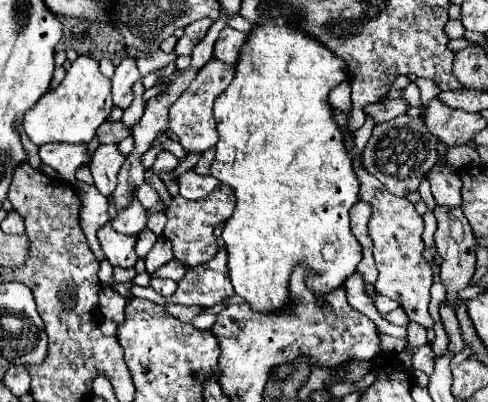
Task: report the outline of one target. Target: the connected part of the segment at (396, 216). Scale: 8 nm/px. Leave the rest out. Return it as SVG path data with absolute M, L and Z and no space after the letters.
M354 160L354 172L360 180L360 198L370 202L372 204L372 218L370 218L370 238L374 242L374 260L376 260L376 268L380 272L378 280L376 280L376 286L380 288L380 294L384 296L390 296L394 298L398 304L402 304L406 308L406 314L412 322L418 322L420 326L424 326L426 330L428 328L434 328L434 320L432 316L428 314L428 302L430 302L430 286L432 286L432 266L430 262L424 258L424 240L422 240L422 230L424 230L424 220L422 216L416 214L414 206L406 200L406 198L400 198L400 196L394 196L390 194L382 182L378 182L378 178L374 178L372 174L368 174L362 166L360 166L360 160Z

